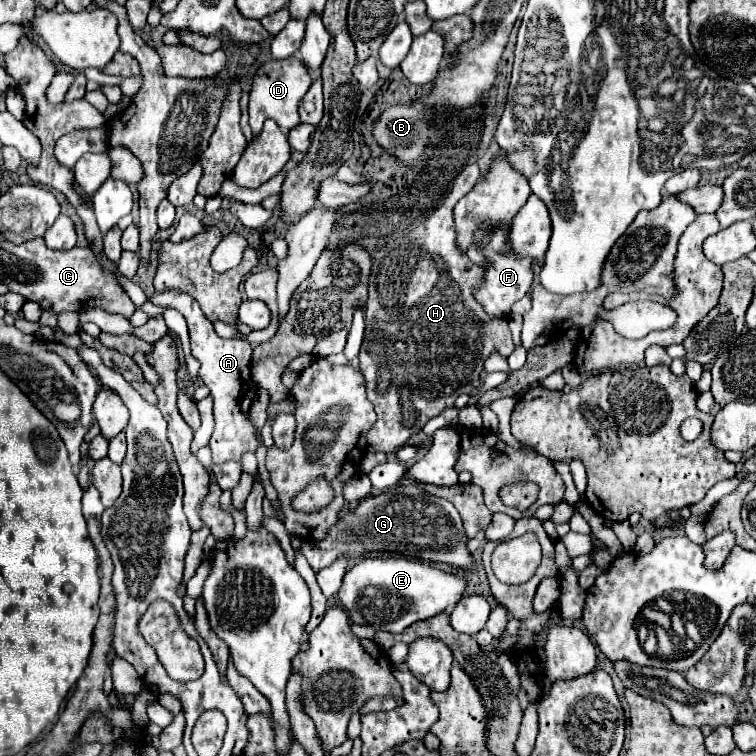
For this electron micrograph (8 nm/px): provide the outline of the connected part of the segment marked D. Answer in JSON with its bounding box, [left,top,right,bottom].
[250,57,312,135]

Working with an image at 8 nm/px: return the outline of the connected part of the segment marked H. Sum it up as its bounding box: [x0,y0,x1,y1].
[360,164,514,453]

